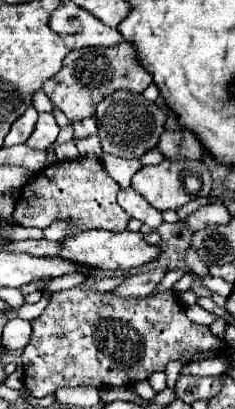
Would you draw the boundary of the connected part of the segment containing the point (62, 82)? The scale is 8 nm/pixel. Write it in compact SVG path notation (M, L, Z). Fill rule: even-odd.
M119 42L109 48L99 46L99 48L81 48L69 52L63 60L63 68L51 80L45 82L43 92L49 96L55 108L59 108L69 118L69 122L75 122L93 116L97 104L105 96L117 90L141 94L151 82L153 82L151 74L137 64L133 46L129 42Z

